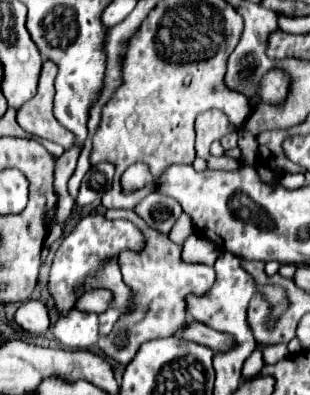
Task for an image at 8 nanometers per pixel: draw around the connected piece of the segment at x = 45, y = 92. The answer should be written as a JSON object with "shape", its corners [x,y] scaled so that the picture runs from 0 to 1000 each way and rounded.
{"shape":[[[142,154],[123,235],[58,276],[52,301],[77,332],[174,357],[206,377],[226,377],[239,367],[239,347],[232,337],[219,337],[219,327],[206,327],[181,306],[161,276],[161,251],[174,246],[174,195],[181,195],[181,165],[168,154]]]}

